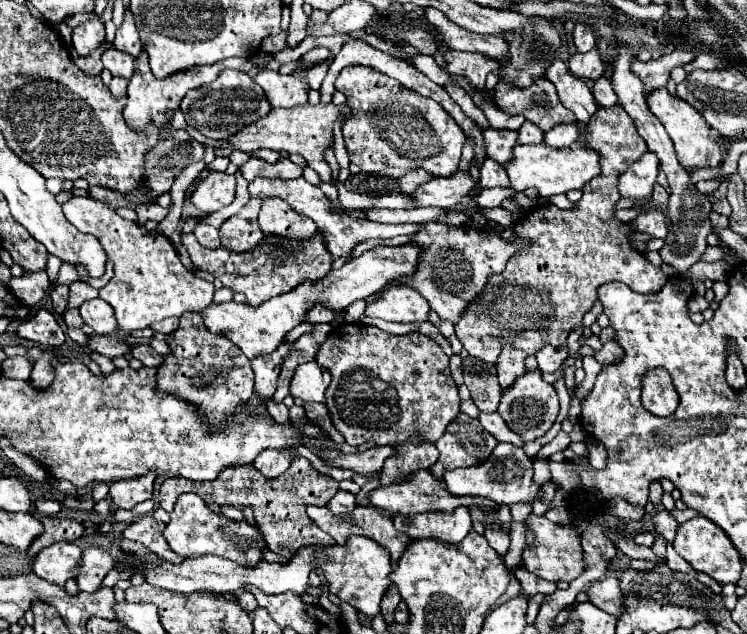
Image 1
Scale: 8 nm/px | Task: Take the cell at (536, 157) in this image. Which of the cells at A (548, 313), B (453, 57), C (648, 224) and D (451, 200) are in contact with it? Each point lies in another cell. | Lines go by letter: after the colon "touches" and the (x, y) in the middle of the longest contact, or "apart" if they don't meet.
A: touches (598, 154)
B: apart
C: apart
D: apart

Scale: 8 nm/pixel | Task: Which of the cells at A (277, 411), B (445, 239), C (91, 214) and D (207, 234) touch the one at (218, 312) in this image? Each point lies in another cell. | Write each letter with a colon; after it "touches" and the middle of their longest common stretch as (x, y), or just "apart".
A: apart
B: touches (414, 267)
C: touches (206, 307)
D: apart

